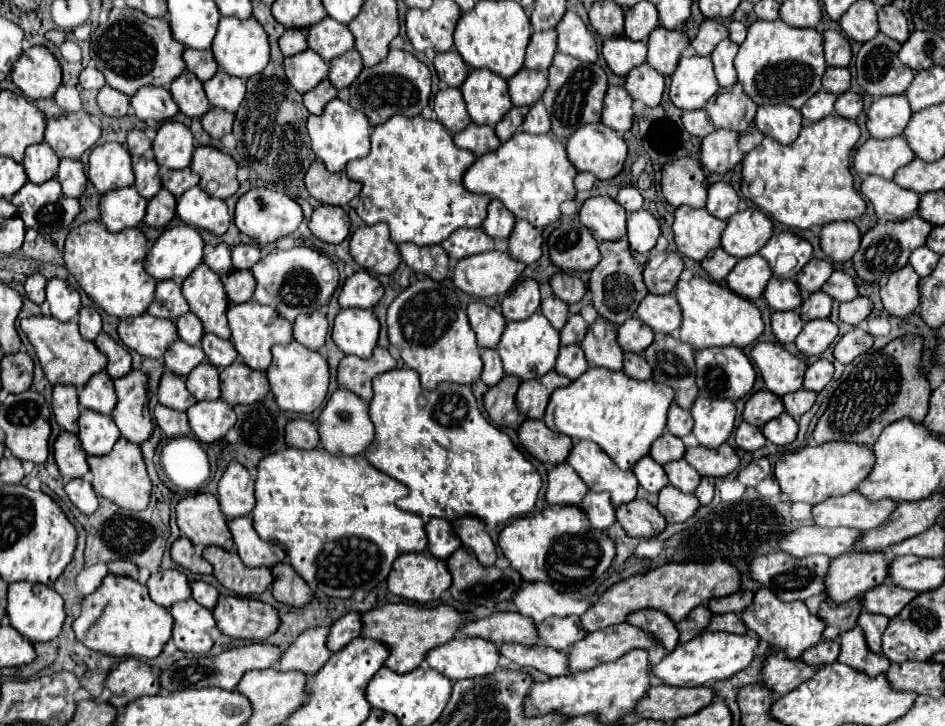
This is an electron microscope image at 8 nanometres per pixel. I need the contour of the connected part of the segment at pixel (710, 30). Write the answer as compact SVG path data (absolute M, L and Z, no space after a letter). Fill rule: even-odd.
M703 21L701 27L699 27L699 33L697 37L691 41L693 49L697 51L697 55L703 55L703 57L709 57L713 53L713 49L717 47L719 41L727 39L729 37L729 31L723 23L719 21Z

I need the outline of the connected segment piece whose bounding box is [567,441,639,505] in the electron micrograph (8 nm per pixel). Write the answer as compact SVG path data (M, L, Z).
M593 441L575 443L567 463L577 471L577 475L587 483L591 491L607 491L613 505L629 503L637 495L639 483L633 471L621 471Z

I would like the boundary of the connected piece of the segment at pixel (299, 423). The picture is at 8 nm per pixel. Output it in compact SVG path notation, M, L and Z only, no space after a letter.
M293 419L285 427L285 441L289 447L315 449L315 447L319 447L317 425L307 419Z

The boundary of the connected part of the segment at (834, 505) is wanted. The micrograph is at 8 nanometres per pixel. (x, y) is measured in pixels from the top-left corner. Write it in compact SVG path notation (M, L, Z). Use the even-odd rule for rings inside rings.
M851 491L851 495L841 495L815 505L811 513L819 527L853 527L869 531L879 527L891 511L891 503L867 503L863 495L855 495L855 491Z

